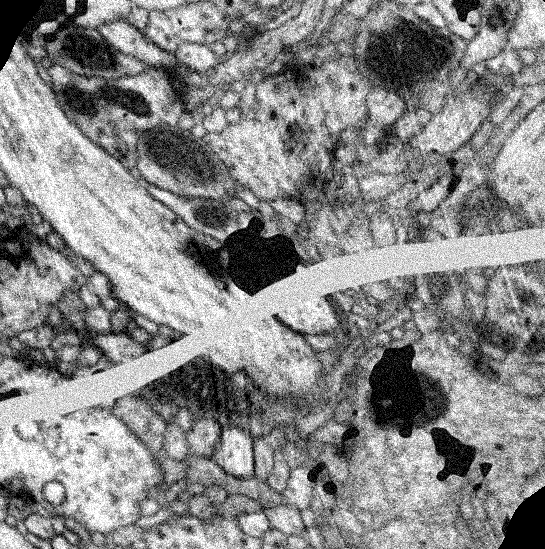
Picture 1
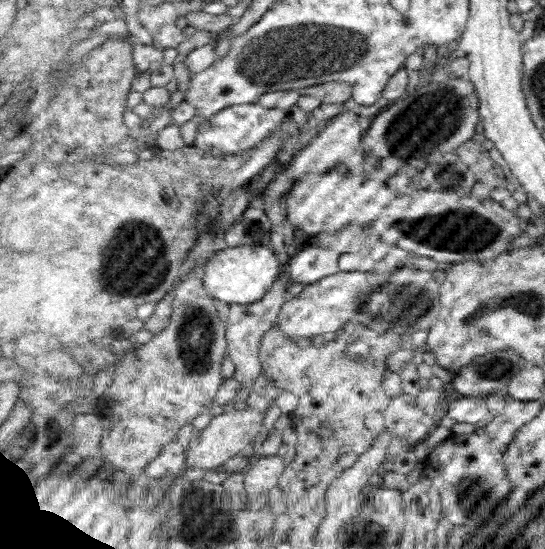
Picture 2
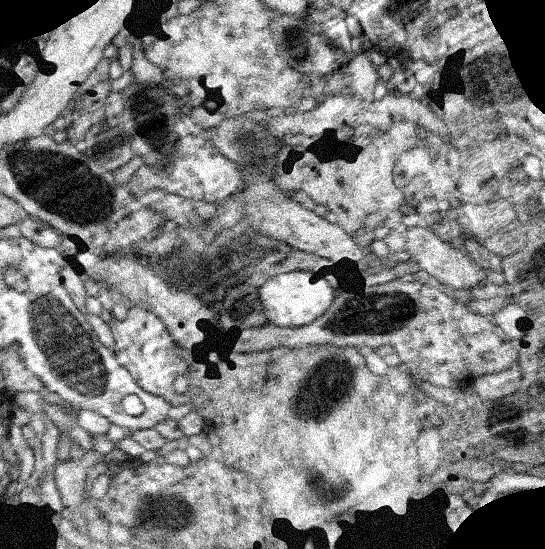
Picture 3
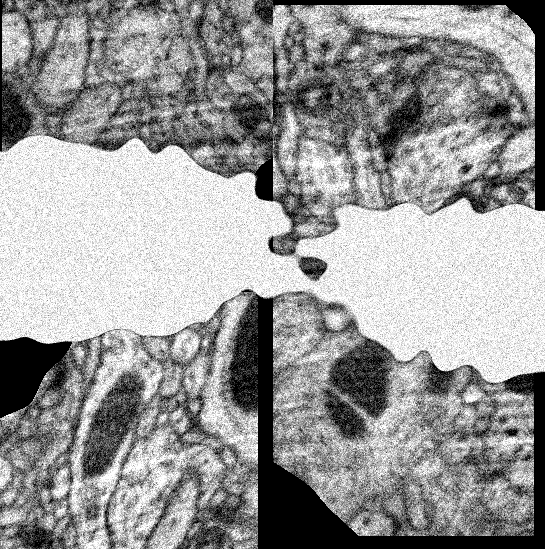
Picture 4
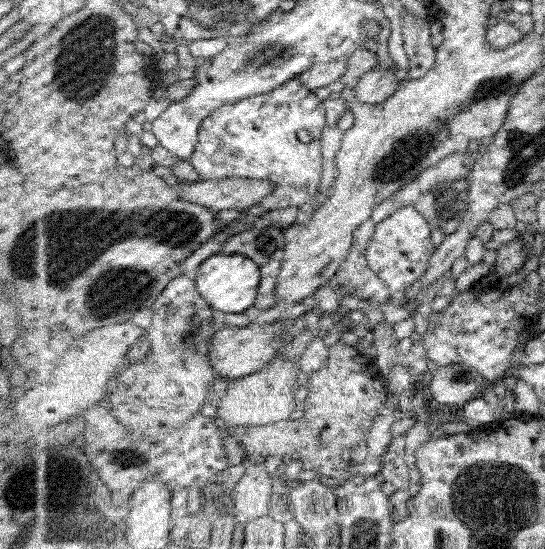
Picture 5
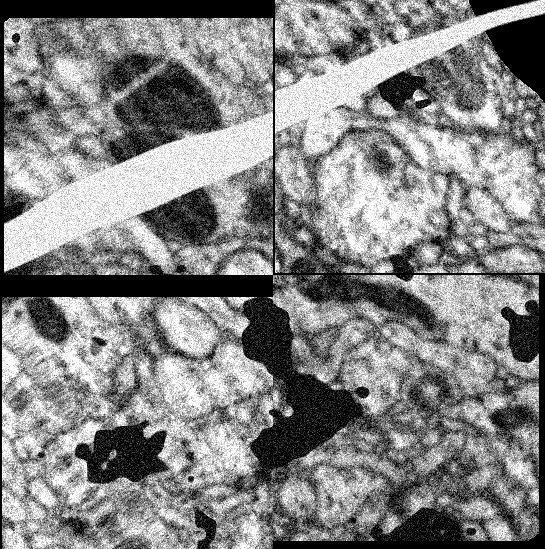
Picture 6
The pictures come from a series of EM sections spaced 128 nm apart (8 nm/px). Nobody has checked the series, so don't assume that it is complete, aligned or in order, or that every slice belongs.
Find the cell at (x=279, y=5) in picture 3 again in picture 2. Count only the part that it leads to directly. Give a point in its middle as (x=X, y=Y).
(x=529, y=384)

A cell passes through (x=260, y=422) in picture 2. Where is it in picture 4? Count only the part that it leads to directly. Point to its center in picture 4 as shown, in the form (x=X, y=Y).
(x=86, y=118)

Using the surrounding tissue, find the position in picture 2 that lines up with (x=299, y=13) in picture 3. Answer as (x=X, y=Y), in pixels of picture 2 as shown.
(x=507, y=387)

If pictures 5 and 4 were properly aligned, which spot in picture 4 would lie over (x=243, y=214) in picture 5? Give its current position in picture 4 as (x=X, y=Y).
(x=181, y=546)

